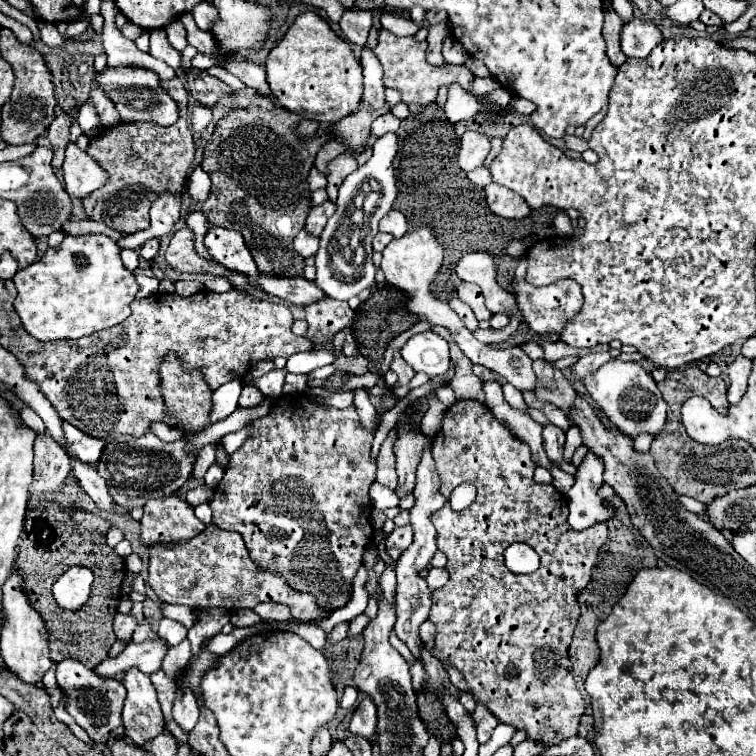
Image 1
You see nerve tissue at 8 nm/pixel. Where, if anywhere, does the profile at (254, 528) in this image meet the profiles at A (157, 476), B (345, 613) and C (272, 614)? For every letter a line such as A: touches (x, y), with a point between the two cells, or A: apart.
A: touches (261, 416)
B: touches (351, 590)
C: apart

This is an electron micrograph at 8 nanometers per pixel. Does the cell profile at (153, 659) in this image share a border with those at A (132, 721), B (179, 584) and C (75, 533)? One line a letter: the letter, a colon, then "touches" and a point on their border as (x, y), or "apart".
A: touches (136, 668)
B: apart
C: touches (99, 662)

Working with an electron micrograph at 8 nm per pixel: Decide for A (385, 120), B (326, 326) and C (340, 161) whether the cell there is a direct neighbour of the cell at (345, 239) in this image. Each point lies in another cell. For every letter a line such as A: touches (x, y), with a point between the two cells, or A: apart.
A: touches (386, 133)
B: touches (336, 299)
C: touches (342, 182)

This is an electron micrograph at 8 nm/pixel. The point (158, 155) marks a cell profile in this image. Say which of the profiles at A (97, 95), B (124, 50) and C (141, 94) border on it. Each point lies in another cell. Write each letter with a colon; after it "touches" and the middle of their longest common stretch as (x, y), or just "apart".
A: touches (112, 125)
B: touches (167, 80)
C: touches (154, 121)

